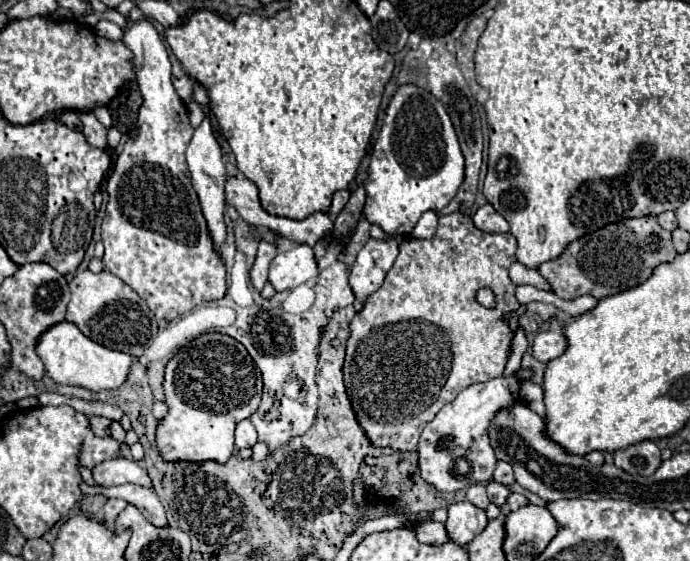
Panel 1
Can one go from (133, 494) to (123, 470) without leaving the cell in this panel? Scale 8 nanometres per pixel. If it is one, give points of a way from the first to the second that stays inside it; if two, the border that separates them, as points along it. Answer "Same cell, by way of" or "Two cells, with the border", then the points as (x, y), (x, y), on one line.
Two cells, with the border (99, 487), (114, 487), (132, 483), (140, 486), (145, 486), (146, 488), (153, 488)

